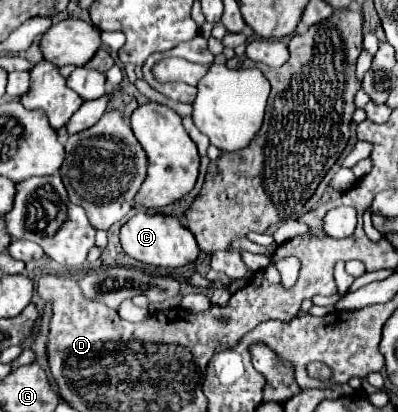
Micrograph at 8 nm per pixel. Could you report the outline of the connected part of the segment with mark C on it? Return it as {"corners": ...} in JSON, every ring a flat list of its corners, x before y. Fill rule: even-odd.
{"corners":[[138,213,130,217,120,227,120,243,126,255,136,261,156,265,156,267,184,267,198,257,198,247,194,235,180,223,178,217,168,215,146,215]]}

